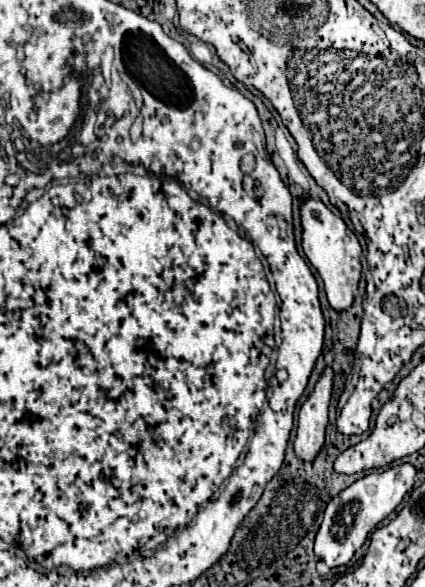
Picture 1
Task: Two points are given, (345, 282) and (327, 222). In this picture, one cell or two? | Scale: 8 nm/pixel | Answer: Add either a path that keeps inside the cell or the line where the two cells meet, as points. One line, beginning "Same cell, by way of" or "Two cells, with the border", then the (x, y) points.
Same cell, by way of (321, 247)

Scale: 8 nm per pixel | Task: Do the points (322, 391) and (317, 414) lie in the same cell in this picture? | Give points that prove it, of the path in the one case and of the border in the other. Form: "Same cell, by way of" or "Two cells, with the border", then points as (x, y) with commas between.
Same cell, by way of (319, 403)

